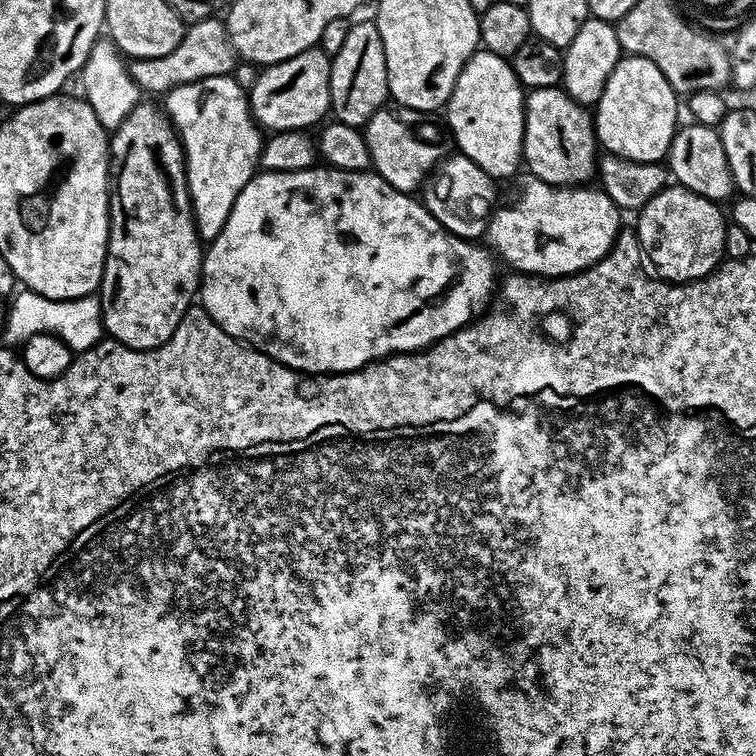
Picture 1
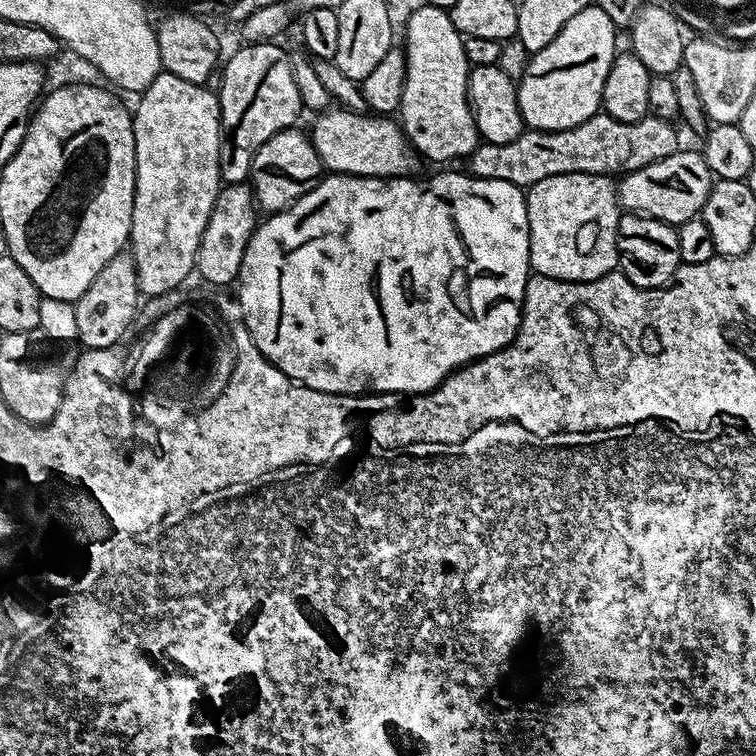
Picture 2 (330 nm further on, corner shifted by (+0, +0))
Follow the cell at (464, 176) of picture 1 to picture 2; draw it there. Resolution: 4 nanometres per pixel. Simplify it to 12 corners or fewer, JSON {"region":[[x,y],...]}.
{"region":[[339,106],[310,127],[332,174],[411,176],[421,157],[384,114]]}

